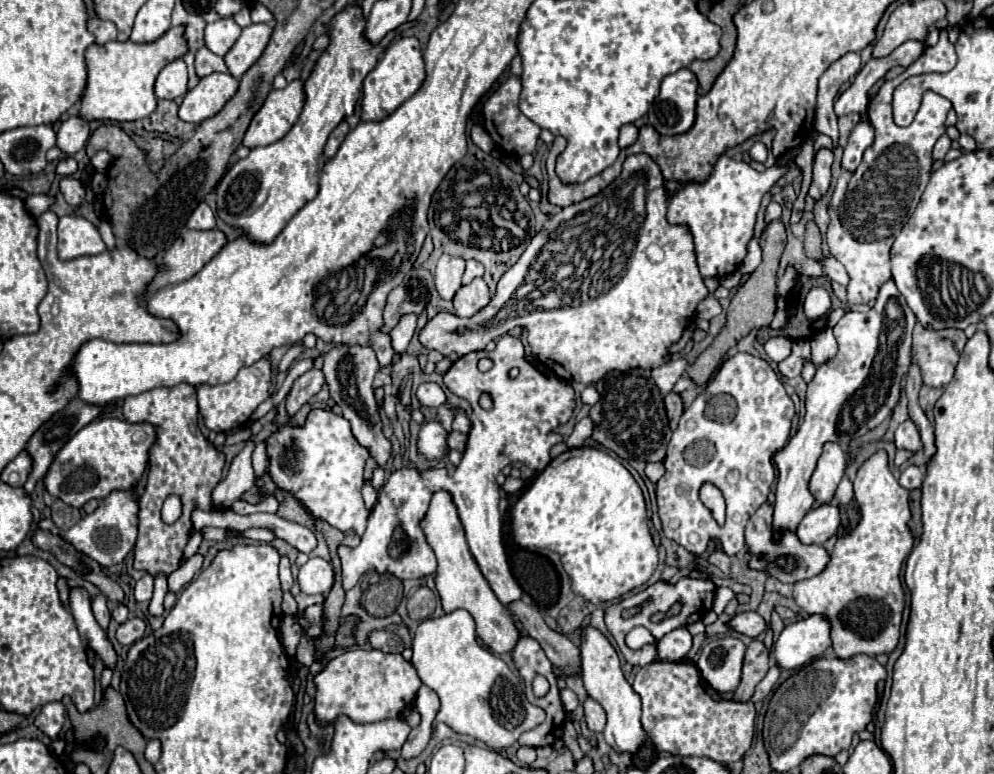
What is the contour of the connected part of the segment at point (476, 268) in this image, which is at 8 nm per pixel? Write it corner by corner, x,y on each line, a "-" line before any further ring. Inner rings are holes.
467,260
467,270
465,270
465,274
463,274
463,282
465,284
469,284
473,278
477,278
477,276
483,276
483,266
481,266
481,262
477,262
477,260

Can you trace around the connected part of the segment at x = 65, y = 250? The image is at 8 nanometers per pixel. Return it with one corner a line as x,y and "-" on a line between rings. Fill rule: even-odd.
81,216
59,218
59,258
73,260
87,254
101,254
107,246
99,230

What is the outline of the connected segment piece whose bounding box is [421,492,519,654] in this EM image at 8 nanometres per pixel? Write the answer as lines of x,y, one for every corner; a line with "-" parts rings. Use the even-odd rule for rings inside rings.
437,492
433,494
431,506
427,516
421,522
423,532
427,536
427,542
431,544
435,556
437,556
437,578
435,578
435,586
437,592
441,596
441,604
445,612
453,612
457,608
467,610
477,624
477,636
483,640
483,644
495,652
495,654
503,654
503,652
511,652
517,642
519,642
519,628
513,620
513,616
509,614
509,610
499,602
499,598
493,594
491,586
487,584
487,580
483,578
477,562
473,560
467,540
465,540
465,532
463,526
459,522
457,516
457,508
451,500
451,496
447,492

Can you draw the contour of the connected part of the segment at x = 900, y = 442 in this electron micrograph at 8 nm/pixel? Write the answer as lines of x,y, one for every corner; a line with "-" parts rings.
905,420
897,430
895,430
895,446
909,450
909,452
919,452
923,450
923,442
919,438
919,430
911,420

